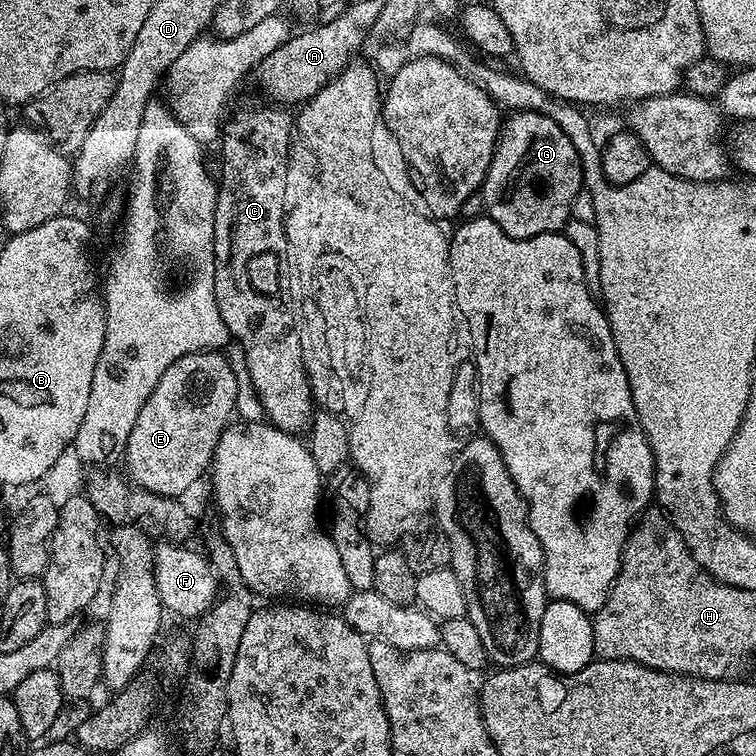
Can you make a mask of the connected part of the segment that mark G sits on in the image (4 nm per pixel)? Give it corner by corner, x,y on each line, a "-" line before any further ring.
513,111
509,116
509,120
507,117
503,121
500,139
496,142
496,153
492,156
482,185
484,211
488,219
515,240
529,240
547,232
560,232
584,188
578,153
561,127
540,112

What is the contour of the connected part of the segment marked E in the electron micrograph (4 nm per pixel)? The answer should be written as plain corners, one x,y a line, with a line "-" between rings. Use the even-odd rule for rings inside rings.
223,351
195,352
178,358
178,362
174,362
174,366
169,366
166,374
158,378
158,386
154,386
150,398
146,398
142,410
138,410
134,430
130,430
130,438
122,457
123,463
128,463
127,479
137,489
156,492
165,498
183,497
183,492
190,491
199,482
200,475
209,471
220,435
233,419
237,398
238,381

